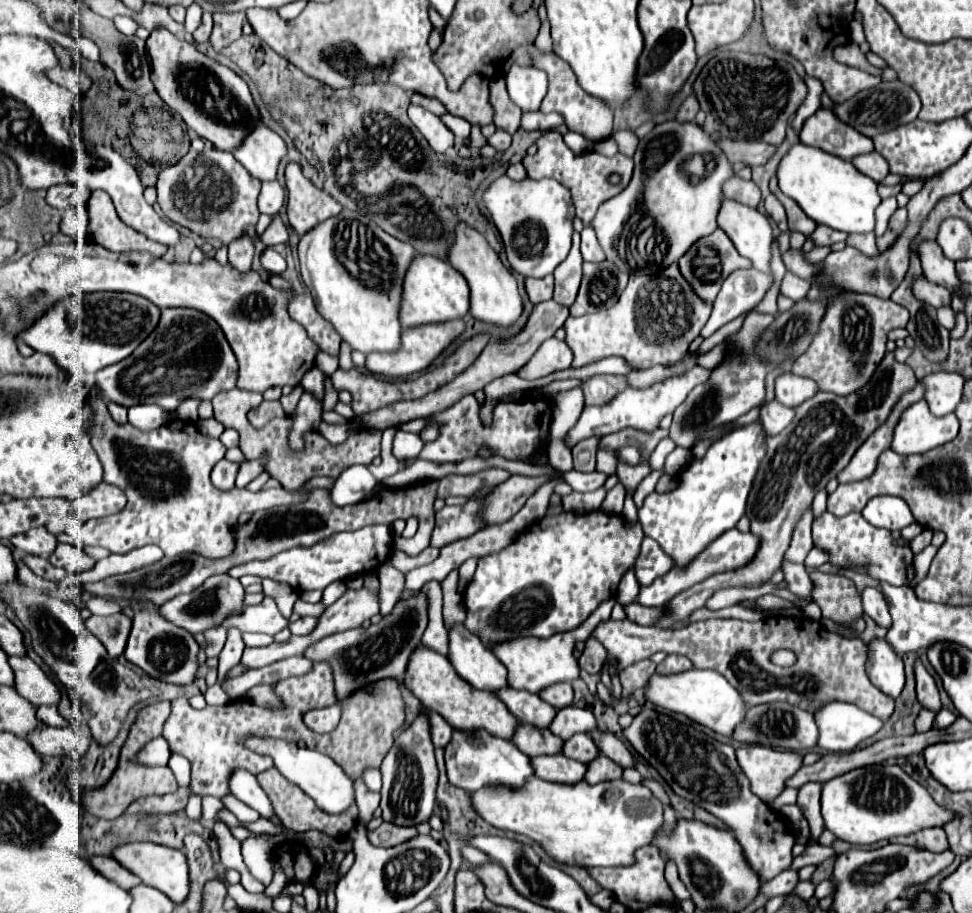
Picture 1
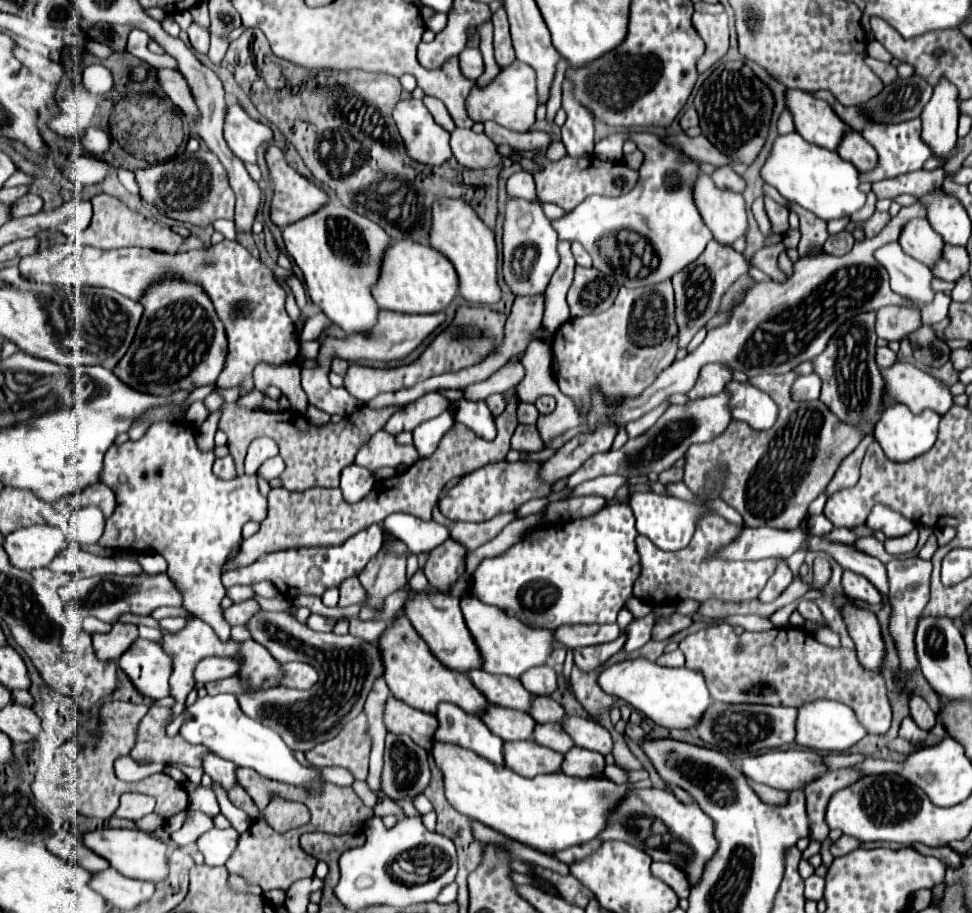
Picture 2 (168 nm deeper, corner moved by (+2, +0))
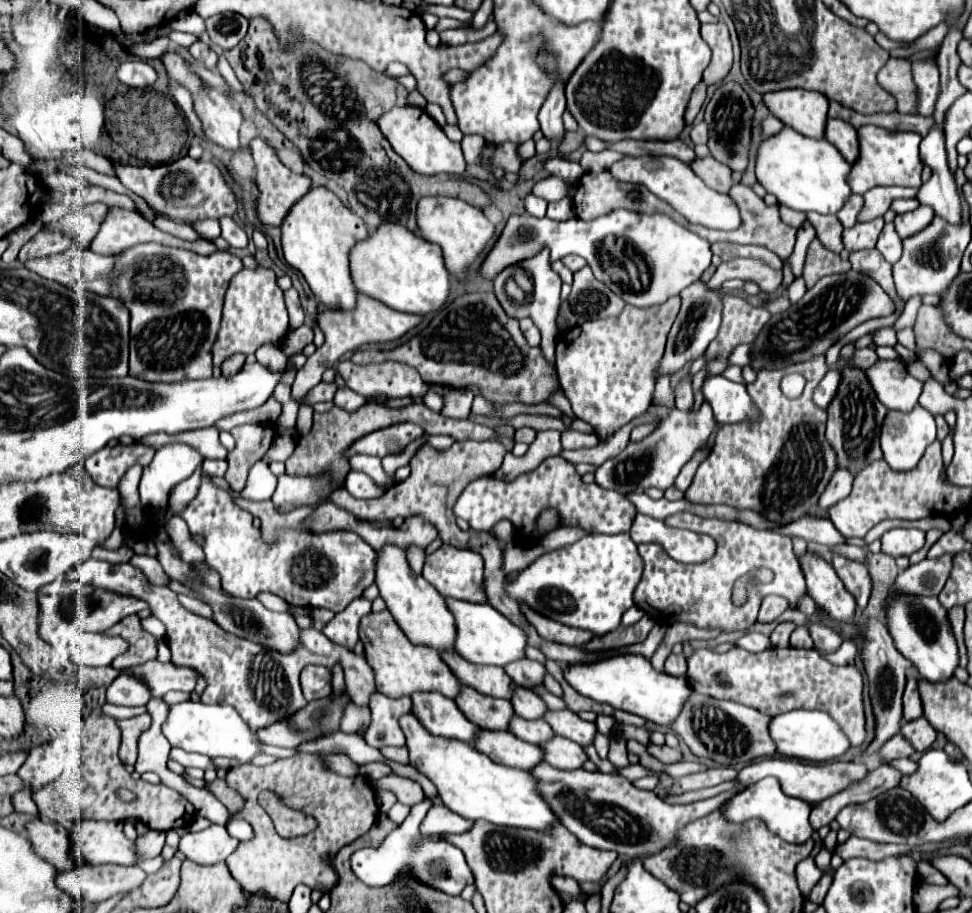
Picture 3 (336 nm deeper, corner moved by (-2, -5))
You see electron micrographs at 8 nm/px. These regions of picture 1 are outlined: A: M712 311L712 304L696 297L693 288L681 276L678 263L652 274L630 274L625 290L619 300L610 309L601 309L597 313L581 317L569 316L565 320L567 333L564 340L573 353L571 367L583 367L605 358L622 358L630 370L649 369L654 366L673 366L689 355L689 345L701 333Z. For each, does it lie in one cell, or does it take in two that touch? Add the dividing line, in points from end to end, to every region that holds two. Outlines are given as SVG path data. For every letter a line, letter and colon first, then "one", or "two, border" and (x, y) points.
A: one

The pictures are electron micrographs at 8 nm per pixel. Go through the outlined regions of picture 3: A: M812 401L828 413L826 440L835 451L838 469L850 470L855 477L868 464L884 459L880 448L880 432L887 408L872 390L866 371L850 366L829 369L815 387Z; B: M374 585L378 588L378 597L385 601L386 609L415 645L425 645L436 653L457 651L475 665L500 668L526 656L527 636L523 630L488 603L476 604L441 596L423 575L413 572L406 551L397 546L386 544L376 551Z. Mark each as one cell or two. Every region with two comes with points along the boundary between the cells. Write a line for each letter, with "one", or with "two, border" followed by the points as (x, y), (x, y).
A: two, border (840, 369), (838, 387), (835, 390), (834, 398), (826, 408)
B: two, border (444, 598), (446, 606), (453, 615), (454, 627), (457, 630), (453, 643), (454, 650)

